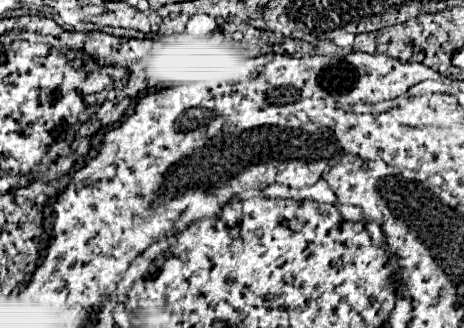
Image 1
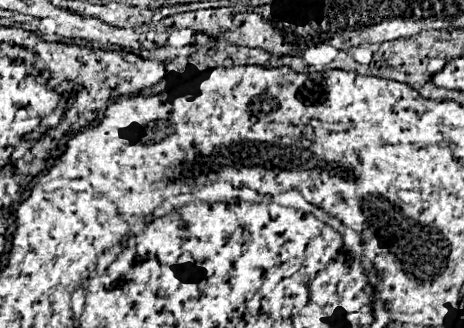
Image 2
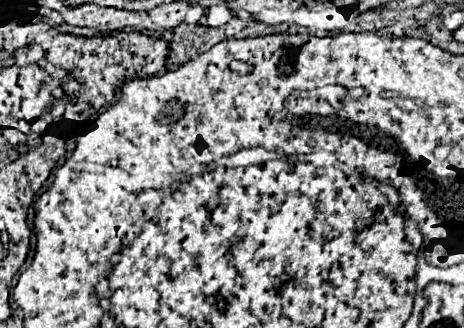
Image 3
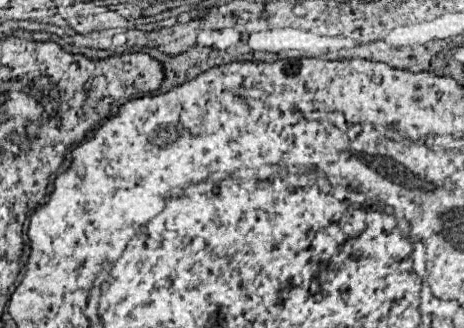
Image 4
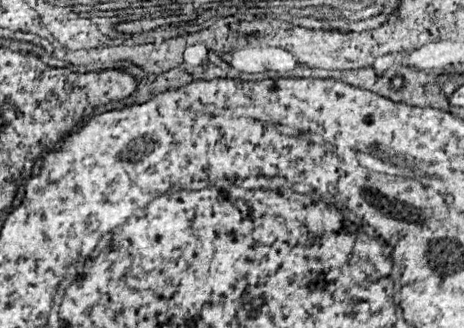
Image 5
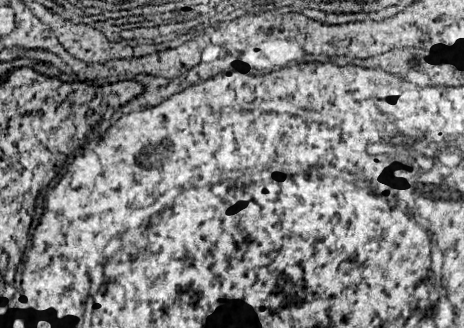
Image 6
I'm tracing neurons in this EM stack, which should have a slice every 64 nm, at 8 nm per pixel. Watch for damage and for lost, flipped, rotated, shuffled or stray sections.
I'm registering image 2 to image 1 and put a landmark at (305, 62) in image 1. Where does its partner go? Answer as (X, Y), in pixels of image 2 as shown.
(280, 74)

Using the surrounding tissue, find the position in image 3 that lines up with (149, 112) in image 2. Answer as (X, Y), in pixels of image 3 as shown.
(169, 87)

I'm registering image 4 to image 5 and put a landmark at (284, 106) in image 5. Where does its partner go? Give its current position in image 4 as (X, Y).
(303, 88)

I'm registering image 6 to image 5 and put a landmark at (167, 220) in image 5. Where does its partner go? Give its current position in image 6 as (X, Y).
(196, 217)

